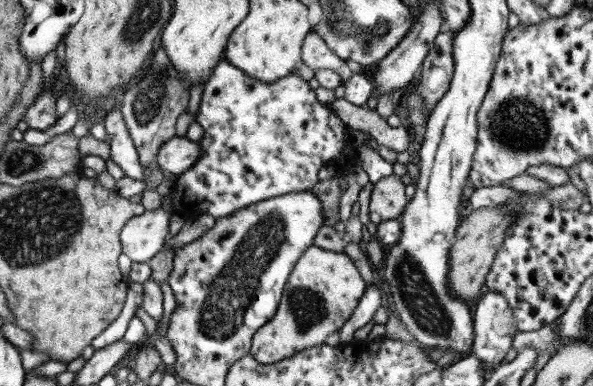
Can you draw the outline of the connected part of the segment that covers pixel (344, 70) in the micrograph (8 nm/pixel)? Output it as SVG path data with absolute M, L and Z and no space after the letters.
M310 31L305 37L302 47L302 62L314 71L323 70L324 68L334 70L343 81L349 80L353 75L346 60L335 55L325 45L324 40L313 31Z

